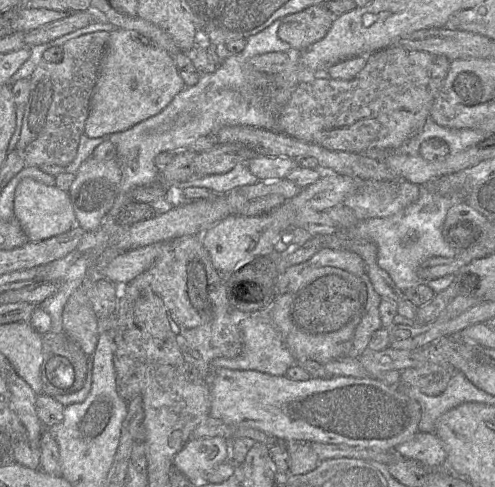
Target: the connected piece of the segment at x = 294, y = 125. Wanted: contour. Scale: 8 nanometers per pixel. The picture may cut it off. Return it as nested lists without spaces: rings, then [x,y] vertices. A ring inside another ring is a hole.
[[[401,46],[375,51],[367,55],[365,66],[351,80],[310,78],[301,82],[282,110],[276,132],[328,150],[351,152],[383,161],[421,131],[430,117],[435,95],[447,75],[450,63],[445,56]]]

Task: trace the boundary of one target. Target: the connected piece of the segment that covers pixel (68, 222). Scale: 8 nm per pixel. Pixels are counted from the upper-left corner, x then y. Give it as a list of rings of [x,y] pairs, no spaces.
[[[31,178],[23,179],[15,189],[14,217],[28,239],[40,242],[64,234],[76,225],[76,216],[67,192]]]

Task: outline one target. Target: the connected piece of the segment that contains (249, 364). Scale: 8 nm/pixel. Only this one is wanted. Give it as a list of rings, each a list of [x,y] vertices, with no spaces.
[[[231,310],[233,318],[238,324],[242,338],[242,352],[234,358],[217,358],[212,361],[211,368],[227,368],[231,370],[254,370],[274,376],[284,376],[289,367],[296,361],[288,350],[284,339],[267,315],[267,312],[242,312]]]

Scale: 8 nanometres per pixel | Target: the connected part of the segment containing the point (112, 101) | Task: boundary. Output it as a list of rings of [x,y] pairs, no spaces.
[[[117,28],[110,32],[100,62],[97,81],[90,98],[84,134],[90,138],[98,138],[125,131],[160,113],[185,86],[170,53],[135,31]]]

